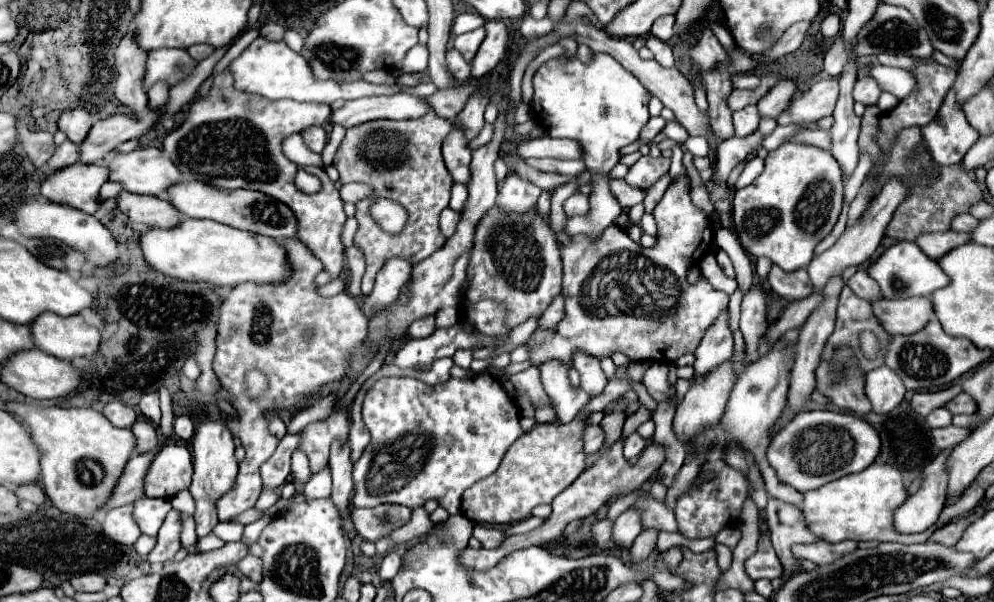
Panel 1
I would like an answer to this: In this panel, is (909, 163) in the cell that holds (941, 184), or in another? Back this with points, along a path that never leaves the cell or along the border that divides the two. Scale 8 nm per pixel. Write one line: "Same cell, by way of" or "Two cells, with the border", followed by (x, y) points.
Same cell, by way of (925, 179)

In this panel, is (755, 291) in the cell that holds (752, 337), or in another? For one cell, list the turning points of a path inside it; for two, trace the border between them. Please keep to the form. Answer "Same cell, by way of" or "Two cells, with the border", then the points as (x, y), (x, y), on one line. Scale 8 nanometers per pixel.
Same cell, by way of (750, 318)

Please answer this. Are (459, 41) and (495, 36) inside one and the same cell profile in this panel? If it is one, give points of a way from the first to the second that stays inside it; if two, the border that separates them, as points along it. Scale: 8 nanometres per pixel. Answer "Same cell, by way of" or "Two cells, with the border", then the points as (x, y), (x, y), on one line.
Two cells, with the border (471, 65), (472, 60), (476, 57), (477, 51), (480, 49), (480, 46), (482, 45), (484, 38), (486, 37), (486, 31), (484, 27)

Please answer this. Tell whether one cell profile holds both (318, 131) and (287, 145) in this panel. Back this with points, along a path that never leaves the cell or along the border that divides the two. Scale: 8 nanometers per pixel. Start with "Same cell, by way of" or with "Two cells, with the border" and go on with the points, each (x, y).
Two cells, with the border (301, 133), (302, 138), (304, 138), (304, 142), (306, 143), (306, 146), (308, 146), (310, 150), (313, 150), (314, 152), (321, 154)

